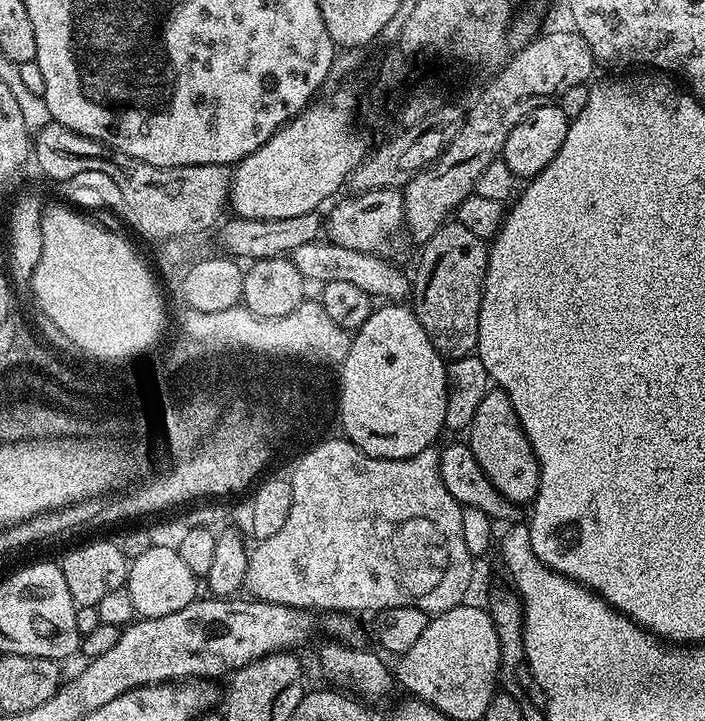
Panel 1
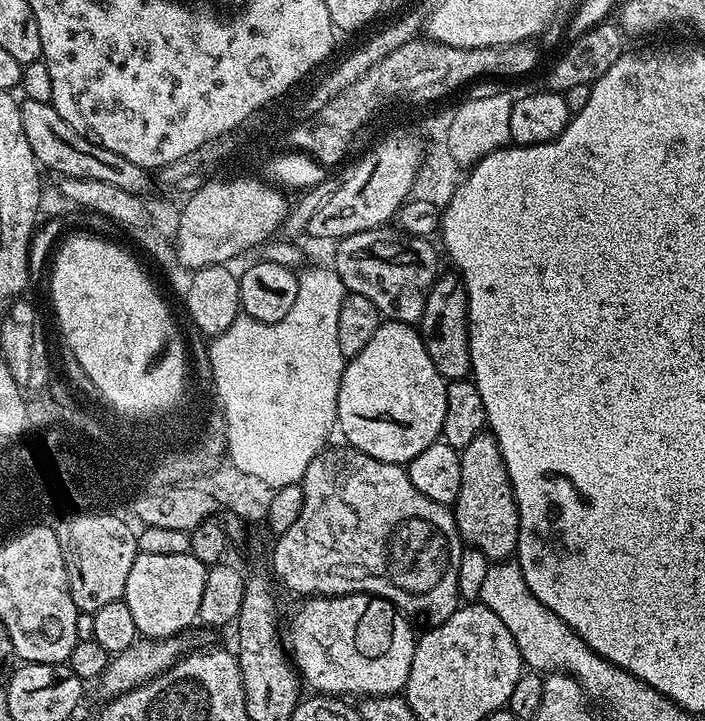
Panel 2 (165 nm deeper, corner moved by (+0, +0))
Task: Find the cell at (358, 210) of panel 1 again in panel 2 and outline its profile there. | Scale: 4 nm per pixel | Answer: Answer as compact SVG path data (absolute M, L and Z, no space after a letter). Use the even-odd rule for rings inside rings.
M392 226L362 230L362 234L350 234L335 245L334 267L345 289L370 298L384 320L416 326L424 316L427 296L442 272L432 243L431 239L408 236Z

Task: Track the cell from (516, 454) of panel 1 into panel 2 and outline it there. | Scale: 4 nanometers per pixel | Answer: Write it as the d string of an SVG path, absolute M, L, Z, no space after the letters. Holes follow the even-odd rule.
M485 430L470 446L459 449L459 454L462 482L458 486L454 515L461 541L469 548L477 548L489 562L507 561L516 551L520 515L506 462L502 462L502 450L498 450L491 432Z

